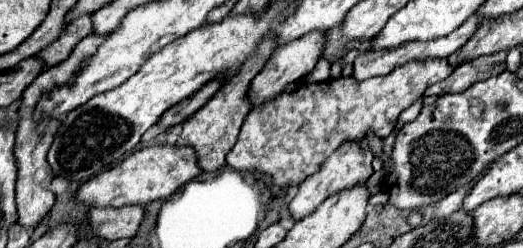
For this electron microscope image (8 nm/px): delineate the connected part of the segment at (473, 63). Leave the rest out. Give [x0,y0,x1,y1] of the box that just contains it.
[425,50,507,96]

